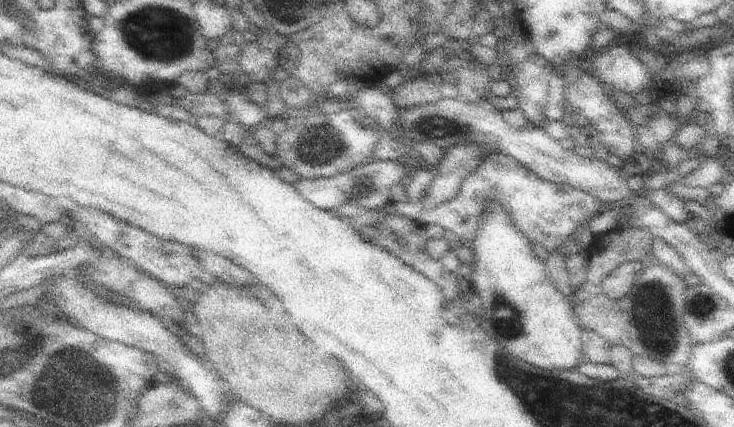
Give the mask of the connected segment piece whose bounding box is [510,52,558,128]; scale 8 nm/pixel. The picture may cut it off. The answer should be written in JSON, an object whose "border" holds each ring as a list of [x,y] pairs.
{"border":[[[538,53],[531,54],[520,62],[510,74],[516,86],[518,107],[529,124],[536,128],[546,125],[550,77],[558,72],[553,64]]]}

